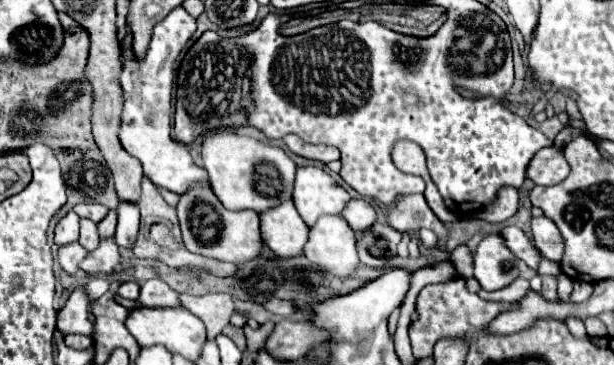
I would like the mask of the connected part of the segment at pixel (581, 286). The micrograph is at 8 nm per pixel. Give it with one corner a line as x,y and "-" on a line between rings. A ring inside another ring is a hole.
575,282
575,290
571,294
571,300
573,302
585,302
593,292
593,284
587,284
587,282

